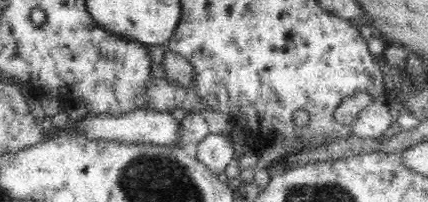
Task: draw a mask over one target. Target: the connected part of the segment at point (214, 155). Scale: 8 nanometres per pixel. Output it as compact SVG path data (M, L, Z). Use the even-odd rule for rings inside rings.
M210 133L197 145L197 159L209 168L209 171L223 175L227 165L233 161L235 147L230 136Z

